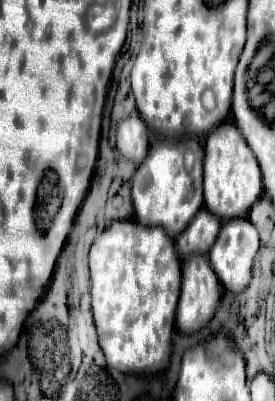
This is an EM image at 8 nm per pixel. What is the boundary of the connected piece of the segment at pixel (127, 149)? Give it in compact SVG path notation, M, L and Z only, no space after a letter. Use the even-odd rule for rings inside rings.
M136 113L128 115L126 119L120 121L120 125L116 129L116 147L126 159L130 159L134 163L140 163L146 157L148 127Z

